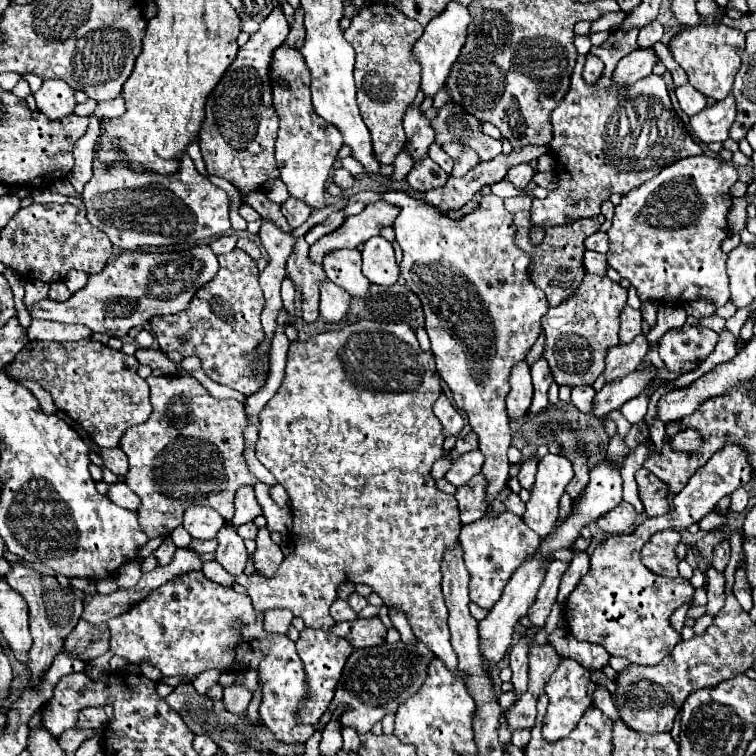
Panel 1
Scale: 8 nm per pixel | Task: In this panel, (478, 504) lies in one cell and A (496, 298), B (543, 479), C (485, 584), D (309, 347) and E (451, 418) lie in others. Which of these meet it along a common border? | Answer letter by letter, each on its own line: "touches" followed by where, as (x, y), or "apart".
A: touches (485, 488)
B: apart
C: touches (475, 520)
D: touches (457, 509)
E: apart

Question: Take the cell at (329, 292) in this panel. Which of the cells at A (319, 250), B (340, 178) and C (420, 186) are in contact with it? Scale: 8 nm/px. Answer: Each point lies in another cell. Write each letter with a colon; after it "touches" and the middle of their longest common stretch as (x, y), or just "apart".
A: apart
B: apart
C: apart

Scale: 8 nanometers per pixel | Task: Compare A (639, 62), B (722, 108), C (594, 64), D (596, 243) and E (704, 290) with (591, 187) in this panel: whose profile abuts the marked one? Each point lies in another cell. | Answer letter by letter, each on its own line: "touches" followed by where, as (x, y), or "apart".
A: touches (615, 68)
B: touches (694, 137)
C: touches (602, 71)
D: apart
E: touches (660, 171)

